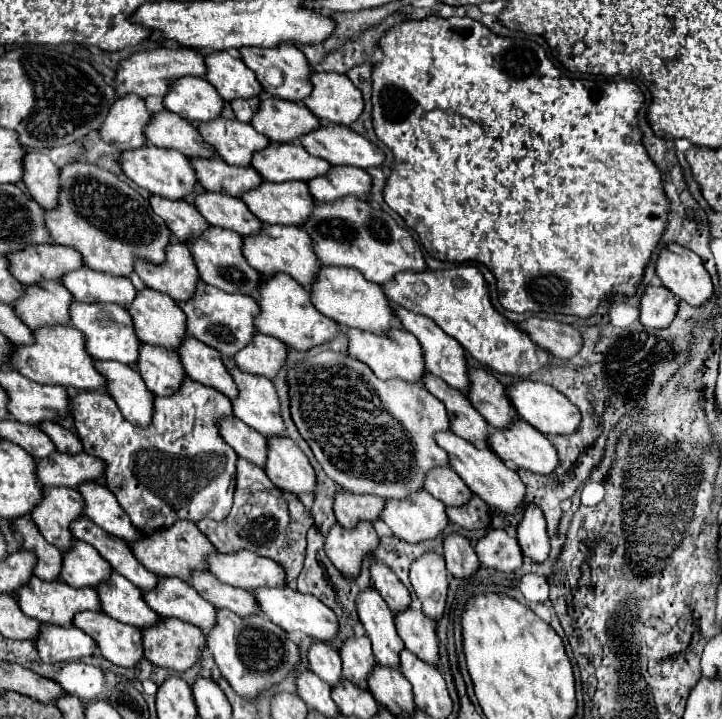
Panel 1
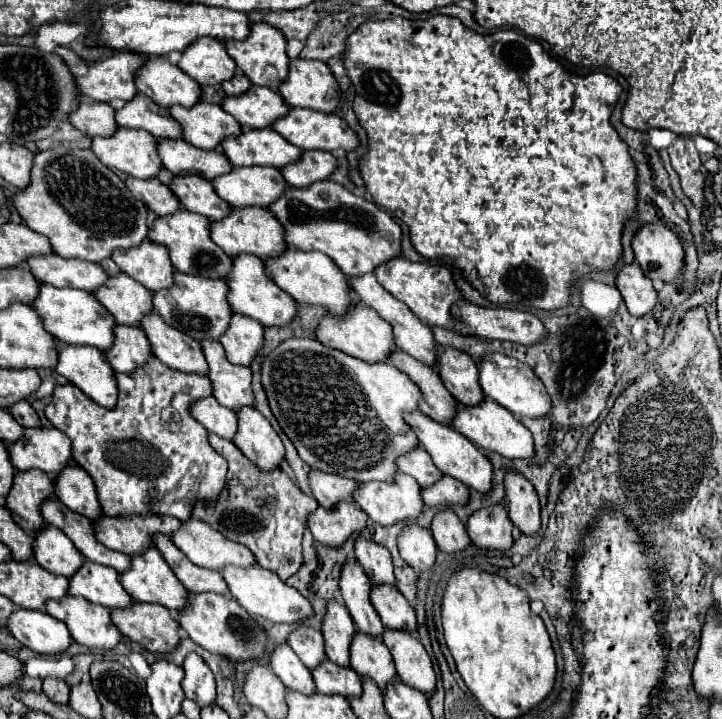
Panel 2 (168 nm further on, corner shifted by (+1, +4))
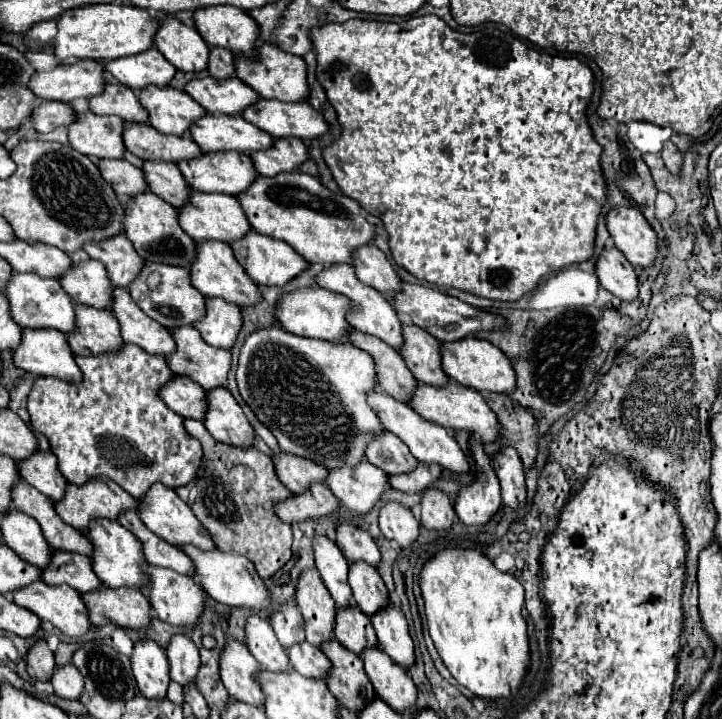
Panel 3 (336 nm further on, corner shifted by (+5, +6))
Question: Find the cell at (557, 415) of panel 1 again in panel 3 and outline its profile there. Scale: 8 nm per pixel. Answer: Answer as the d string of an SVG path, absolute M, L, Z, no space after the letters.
M464 337L462 341L440 343L440 355L442 355L442 371L450 379L458 381L460 385L466 385L476 391L492 391L492 393L514 391L514 369L510 361L506 361L506 355L500 353L500 349L486 339Z

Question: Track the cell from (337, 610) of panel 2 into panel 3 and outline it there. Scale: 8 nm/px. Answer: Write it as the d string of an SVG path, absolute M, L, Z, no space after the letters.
M306 569L300 573L296 583L296 605L304 619L306 641L314 647L320 647L324 641L330 641L334 629L336 605L316 569Z

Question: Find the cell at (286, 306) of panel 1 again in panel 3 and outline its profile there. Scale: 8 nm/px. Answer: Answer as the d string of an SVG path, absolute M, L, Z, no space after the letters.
M200 241L196 243L196 259L190 265L190 283L202 293L210 297L222 297L228 303L238 307L254 305L260 301L260 289L250 277L246 277L244 269L234 261L232 249L222 241Z

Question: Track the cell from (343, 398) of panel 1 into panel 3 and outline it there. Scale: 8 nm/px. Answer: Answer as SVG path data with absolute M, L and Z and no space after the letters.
M282 327L258 329L250 333L240 347L236 383L244 403L252 409L258 421L272 431L282 451L316 461L326 469L358 465L358 461L364 459L362 449L366 449L370 433L382 431L376 413L366 405L366 391L378 387L374 385L374 361L366 351L346 341L334 343L298 337Z

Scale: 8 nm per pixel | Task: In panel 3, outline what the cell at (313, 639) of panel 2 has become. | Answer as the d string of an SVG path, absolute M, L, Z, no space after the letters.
M294 603L280 605L280 609L270 615L270 625L282 647L290 647L298 641L304 641L304 621Z

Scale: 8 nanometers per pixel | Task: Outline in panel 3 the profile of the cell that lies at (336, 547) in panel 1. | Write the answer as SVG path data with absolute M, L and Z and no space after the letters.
M312 483L308 491L292 495L274 505L274 513L286 523L298 523L310 517L324 517L338 509L338 499L324 483Z

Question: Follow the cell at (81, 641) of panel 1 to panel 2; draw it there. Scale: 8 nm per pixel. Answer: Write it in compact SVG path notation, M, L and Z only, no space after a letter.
M16 609L14 615L10 615L8 629L24 647L40 655L64 653L74 643L66 623L44 611Z

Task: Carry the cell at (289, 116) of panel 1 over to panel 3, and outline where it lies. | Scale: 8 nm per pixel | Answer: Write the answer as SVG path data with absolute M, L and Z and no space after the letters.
M198 77L188 81L184 91L212 115L240 115L246 105L252 105L252 101L260 99L246 83L238 81L238 77Z

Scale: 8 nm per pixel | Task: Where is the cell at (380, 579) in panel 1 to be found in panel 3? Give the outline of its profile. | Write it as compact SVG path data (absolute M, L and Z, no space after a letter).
M340 523L336 527L336 545L340 547L342 555L348 561L366 561L370 565L376 565L380 561L380 551L370 533L364 529L352 525L352 523Z

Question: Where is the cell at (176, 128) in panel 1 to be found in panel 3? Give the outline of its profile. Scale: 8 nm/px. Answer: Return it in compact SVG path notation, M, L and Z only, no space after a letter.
M106 77L104 91L90 97L88 103L98 115L118 115L124 121L146 123L146 113L142 113L142 105L138 105L134 91L126 89L126 85L118 85L112 77Z

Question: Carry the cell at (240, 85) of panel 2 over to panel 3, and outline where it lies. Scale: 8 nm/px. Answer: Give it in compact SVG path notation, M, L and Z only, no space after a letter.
M210 47L210 59L208 59L208 73L218 79L228 79L234 75L234 57L230 49L222 47Z

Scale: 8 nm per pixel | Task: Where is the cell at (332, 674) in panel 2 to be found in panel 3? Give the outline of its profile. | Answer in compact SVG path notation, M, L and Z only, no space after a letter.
M308 641L292 645L286 649L290 665L306 677L314 677L314 679L324 679L328 669L330 669L330 661L328 657L314 645L310 645Z

